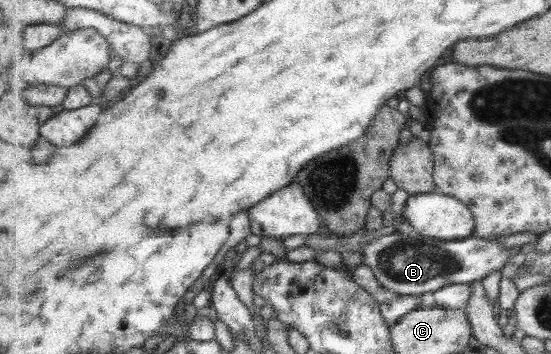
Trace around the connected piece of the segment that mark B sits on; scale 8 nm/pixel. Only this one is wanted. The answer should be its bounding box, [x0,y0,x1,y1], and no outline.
[358,231,519,295]

